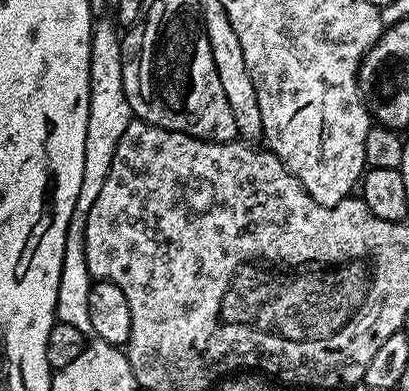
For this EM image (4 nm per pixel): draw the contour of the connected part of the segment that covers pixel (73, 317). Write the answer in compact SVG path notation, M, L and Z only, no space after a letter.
M99 16L90 36L90 102L88 103L88 131L84 135L84 179L80 179L80 195L76 199L72 219L65 237L64 263L61 264L60 287L57 288L55 316L61 323L68 324L85 335L92 331L88 314L88 295L94 279L87 267L86 223L92 203L112 171L112 155L128 131L132 114L128 95L124 95L124 71L122 70L122 37L113 16Z

